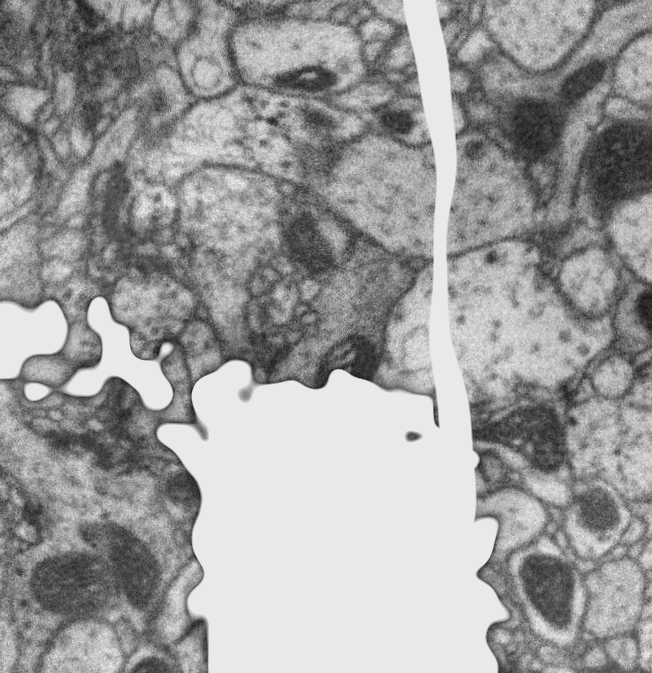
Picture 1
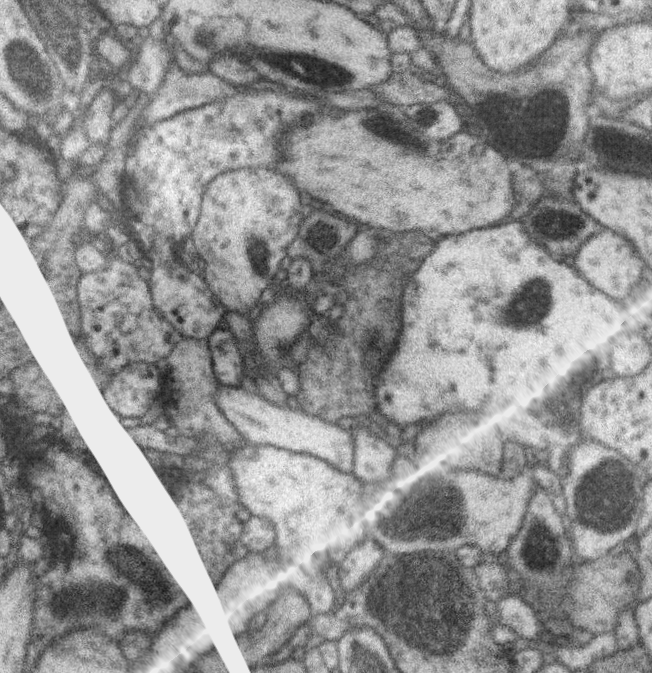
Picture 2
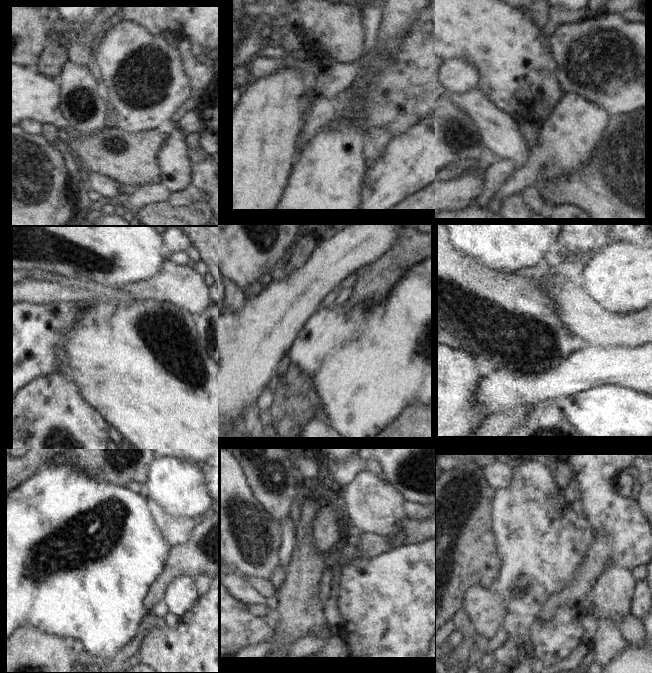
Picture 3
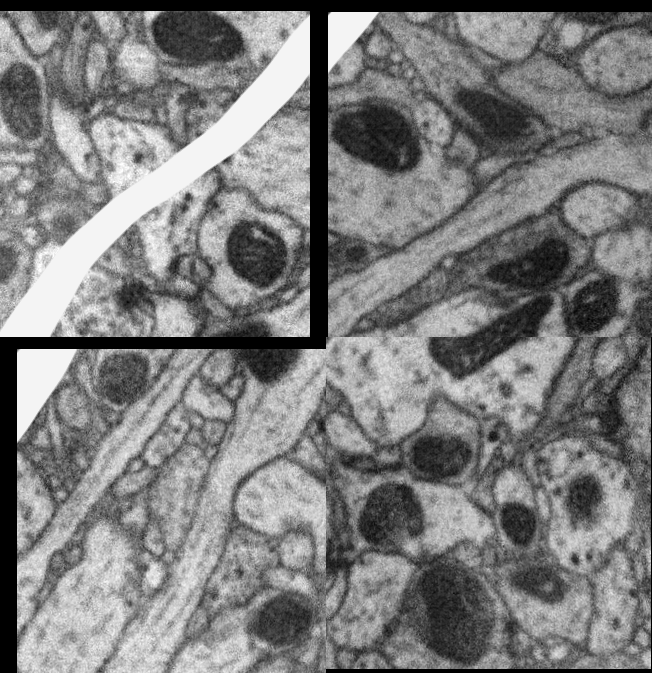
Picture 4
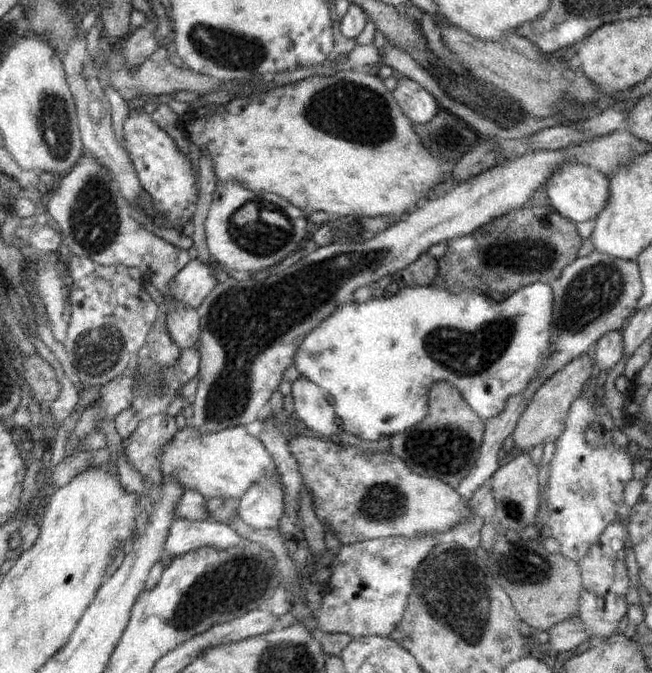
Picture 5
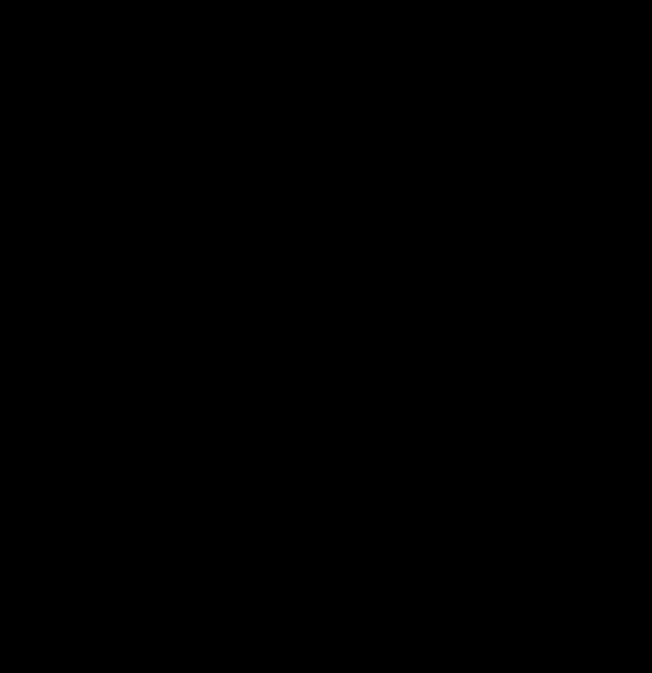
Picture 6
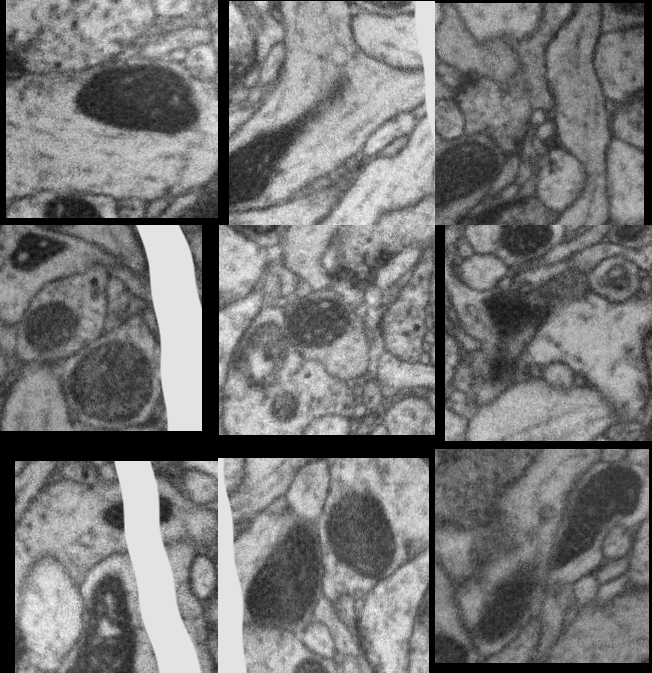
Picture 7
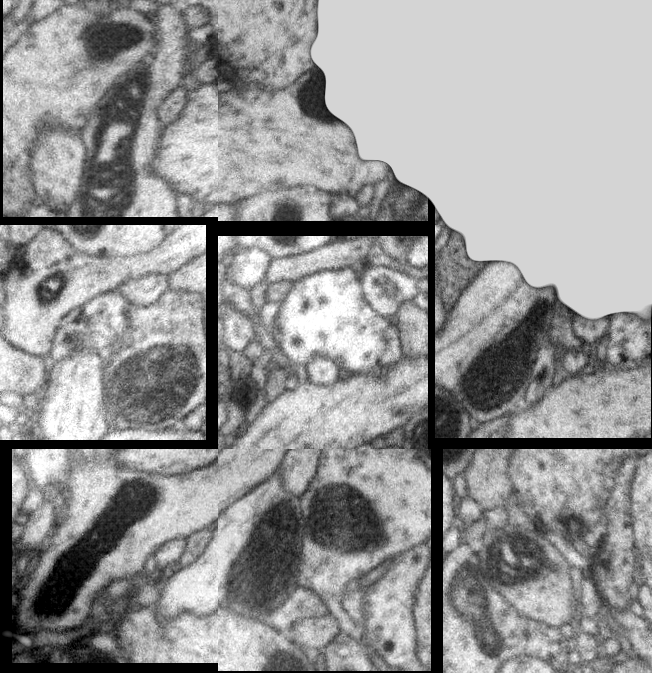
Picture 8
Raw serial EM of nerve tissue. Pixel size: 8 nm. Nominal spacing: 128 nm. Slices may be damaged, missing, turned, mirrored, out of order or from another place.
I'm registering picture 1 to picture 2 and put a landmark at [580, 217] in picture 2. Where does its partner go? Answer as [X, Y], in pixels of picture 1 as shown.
[577, 221]

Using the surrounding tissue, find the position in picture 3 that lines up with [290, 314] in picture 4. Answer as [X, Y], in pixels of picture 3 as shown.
[293, 282]

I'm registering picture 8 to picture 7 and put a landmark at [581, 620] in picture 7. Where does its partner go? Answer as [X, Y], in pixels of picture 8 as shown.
[554, 404]

